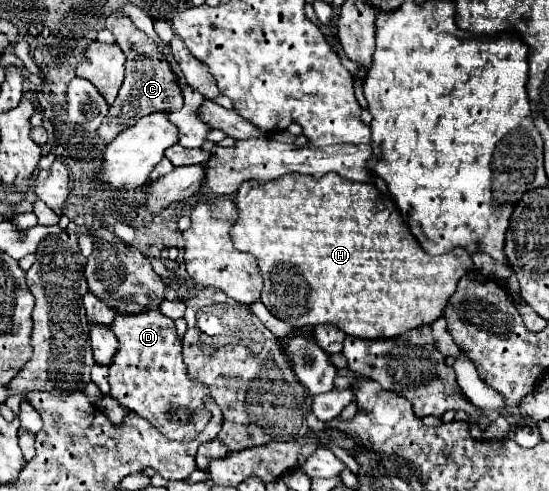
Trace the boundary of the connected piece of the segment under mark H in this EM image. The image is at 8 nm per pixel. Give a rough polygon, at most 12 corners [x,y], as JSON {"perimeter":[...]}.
{"perimeter":[[375,184],[237,190],[235,248],[303,328],[433,324],[465,248],[423,252]]}

